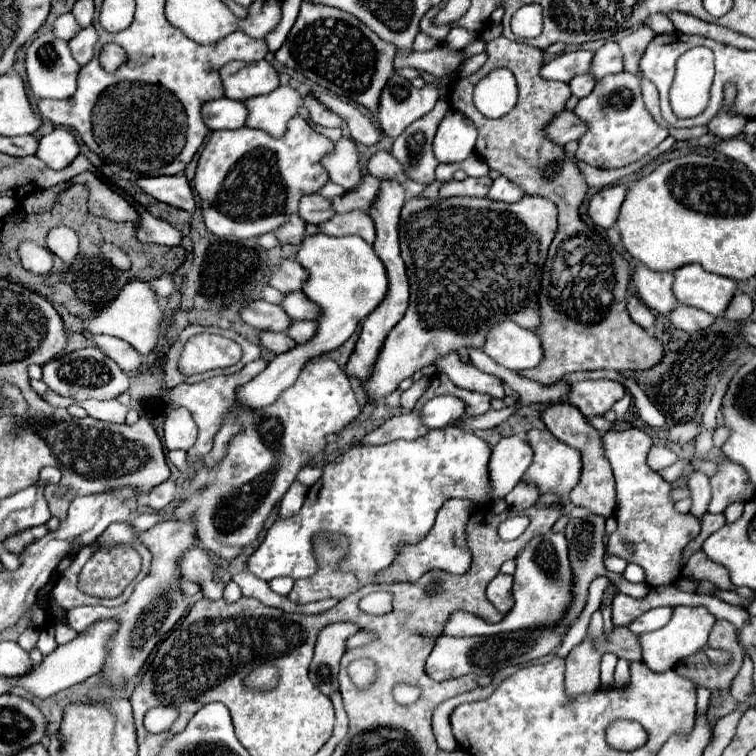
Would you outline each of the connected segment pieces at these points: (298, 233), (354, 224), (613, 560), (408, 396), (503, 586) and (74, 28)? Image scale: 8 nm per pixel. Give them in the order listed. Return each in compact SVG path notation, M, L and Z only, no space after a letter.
M294 213L292 219L288 219L280 229L276 229L276 237L280 243L290 243L290 245L300 245L302 237L304 237L304 227L306 223Z
M350 211L350 213L334 213L332 219L318 225L324 235L344 237L344 235L358 235L370 245L374 243L374 221L364 211Z
M610 555L610 557L604 561L604 565L606 565L606 569L612 571L612 573L624 573L628 561L624 561L624 559L616 557L616 555Z
M422 377L420 381L414 381L414 385L412 385L410 389L402 391L400 399L402 399L402 409L404 409L404 411L412 411L412 409L414 409L416 401L420 399L420 395L428 389L428 381L430 381L428 377Z
M498 573L494 577L494 581L488 585L486 597L498 609L498 613L506 615L510 611L510 607L514 605L514 599L512 599L512 575Z
M72 13L60 15L56 19L56 23L54 23L54 29L52 29L52 33L56 33L56 37L60 37L62 41L70 41L78 31L80 31L80 27L78 27L78 23L76 23Z

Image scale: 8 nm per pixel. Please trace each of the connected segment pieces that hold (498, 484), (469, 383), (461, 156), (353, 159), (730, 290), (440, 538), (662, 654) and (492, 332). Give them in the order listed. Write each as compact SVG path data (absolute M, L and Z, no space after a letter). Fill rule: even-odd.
M512 435L502 439L492 449L492 457L488 463L490 481L494 487L490 497L492 499L506 497L516 487L516 483L520 483L530 463L532 463L532 447L524 437Z
M450 353L448 357L440 357L432 363L438 371L446 373L454 385L478 393L486 393L492 397L502 399L504 397L504 387L502 381L494 375L478 371L474 365L466 365L458 359L458 353Z
M450 109L434 137L434 157L438 163L462 163L474 153L476 127L462 113Z
M342 137L338 143L334 143L334 149L320 163L326 167L330 181L342 185L346 191L354 189L362 179L358 151L352 139Z
M690 263L674 273L674 297L682 305L690 305L718 317L728 307L738 283L728 277L720 277L704 271L700 265Z
M464 499L446 501L440 507L440 513L436 517L434 527L430 529L430 533L416 545L404 545L404 549L398 549L392 565L388 565L388 569L382 569L376 575L376 581L378 583L416 581L426 571L432 571L432 569L440 569L440 571L448 571L448 573L464 573L470 567L470 551L466 545L464 527L466 527L466 521L468 521L472 509L474 509L472 501L464 501Z
M676 607L672 619L658 631L653 631L640 635L639 642L642 648L642 661L656 673L668 671L670 667L674 667L676 661L694 655L698 649L702 649L706 645L706 639L712 631L712 625L716 623L714 615L708 613L708 609L704 607ZM654 647L666 647L666 651L652 651Z
M498 321L496 325L490 325L482 351L498 365L512 371L536 367L542 359L542 347L536 333L514 321Z

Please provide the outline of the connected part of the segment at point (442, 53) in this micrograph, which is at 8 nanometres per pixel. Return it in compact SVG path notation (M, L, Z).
M436 47L432 51L412 51L410 55L396 55L394 59L394 67L414 67L420 71L426 71L434 77L446 77L450 73L454 73L460 63L462 63L462 53L460 51L450 51L446 47Z

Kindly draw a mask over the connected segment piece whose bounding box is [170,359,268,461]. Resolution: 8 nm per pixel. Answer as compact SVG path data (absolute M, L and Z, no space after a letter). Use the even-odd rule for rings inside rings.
M258 359L258 361L252 361L248 363L242 371L234 373L234 375L220 375L220 377L212 377L212 379L206 379L206 381L200 381L196 385L186 385L186 383L180 383L176 385L172 391L170 391L170 399L174 401L174 405L182 405L186 407L196 425L198 425L198 439L196 439L196 445L192 447L192 451L188 451L188 461L196 459L200 461L200 457L204 453L208 453L208 449L212 449L212 437L220 431L220 425L224 423L224 417L230 413L230 409L236 405L236 389L242 385L242 383L248 383L252 377L256 377L258 373L264 371L264 365L268 365L264 359Z

